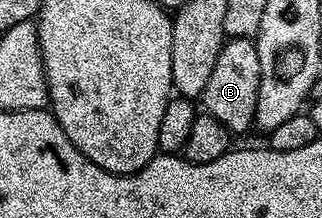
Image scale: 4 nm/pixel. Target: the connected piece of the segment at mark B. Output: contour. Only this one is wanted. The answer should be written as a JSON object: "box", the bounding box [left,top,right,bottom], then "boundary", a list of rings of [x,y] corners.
{"box":[199,38,259,135],"boundary":[[[229,38],[222,46],[199,99],[204,113],[215,116],[219,124],[229,130],[230,135],[245,134],[254,129],[253,117],[259,94],[259,52],[251,38]]]}

